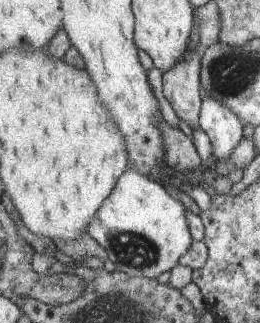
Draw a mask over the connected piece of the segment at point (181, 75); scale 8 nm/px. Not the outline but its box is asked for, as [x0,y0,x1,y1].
[162,21,202,130]

